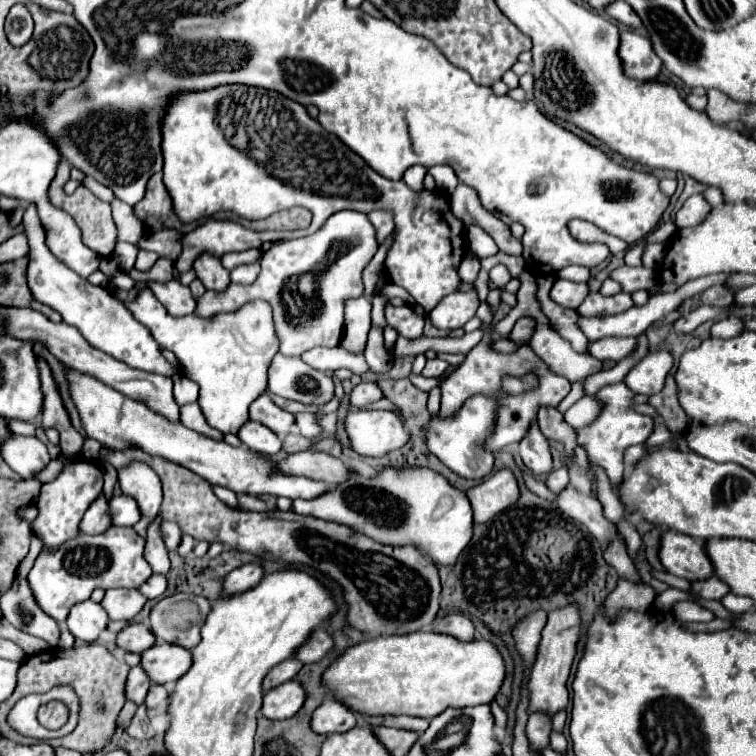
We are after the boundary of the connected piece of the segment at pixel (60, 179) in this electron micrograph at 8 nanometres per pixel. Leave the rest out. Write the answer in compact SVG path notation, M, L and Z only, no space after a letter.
M63 160L61 166L57 168L57 176L53 180L53 186L49 188L49 198L53 200L53 204L65 212L69 212L75 220L75 224L81 228L83 232L83 242L85 246L89 246L91 250L95 250L99 256L111 256L113 248L115 248L115 236L117 236L117 228L113 224L113 218L111 218L111 210L109 210L109 204L101 202L97 196L93 196L85 186L79 186L71 196L67 196L63 192L63 184L69 180L69 162Z

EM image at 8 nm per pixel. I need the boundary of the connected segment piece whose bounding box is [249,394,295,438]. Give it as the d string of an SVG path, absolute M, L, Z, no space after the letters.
M261 394L249 408L251 408L251 420L267 426L277 436L283 438L293 430L293 418L295 416L281 410L279 406L275 406L267 394Z

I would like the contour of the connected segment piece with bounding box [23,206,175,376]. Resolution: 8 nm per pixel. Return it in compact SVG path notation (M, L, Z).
M33 206L25 210L23 222L25 222L25 234L29 238L29 246L33 246L33 250L29 252L29 264L27 264L27 286L33 298L57 310L63 322L69 326L75 326L93 348L125 362L131 368L139 368L139 370L155 372L163 376L173 376L175 368L163 358L159 344L153 340L151 332L133 318L133 314L125 308L125 304L117 300L111 292L107 292L107 288L93 286L91 282L81 278L77 272L69 270L63 262L59 262L51 254L51 250L45 244L45 230Z

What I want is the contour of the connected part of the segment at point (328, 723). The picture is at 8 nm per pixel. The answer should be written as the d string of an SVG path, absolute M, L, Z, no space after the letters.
M329 696L323 700L323 704L315 710L311 728L319 734L331 734L331 732L347 732L357 724L355 712L347 708L337 698Z

